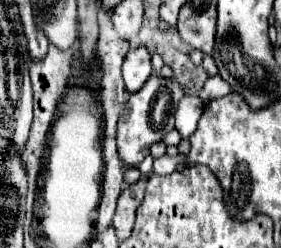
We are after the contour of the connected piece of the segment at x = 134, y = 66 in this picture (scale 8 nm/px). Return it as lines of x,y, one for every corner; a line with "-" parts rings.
139,46
137,50
131,50
123,62
123,80
127,92
135,94
137,90
141,90
141,86
147,82
149,76
151,76
151,54
147,52
145,46

